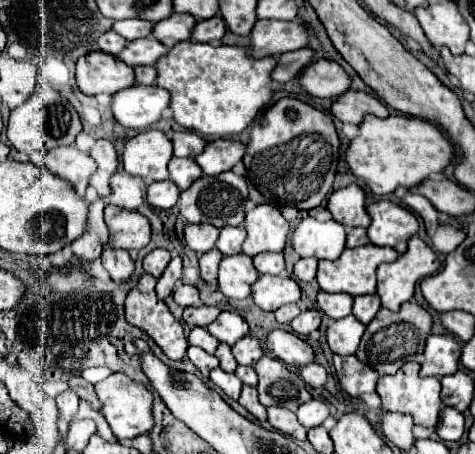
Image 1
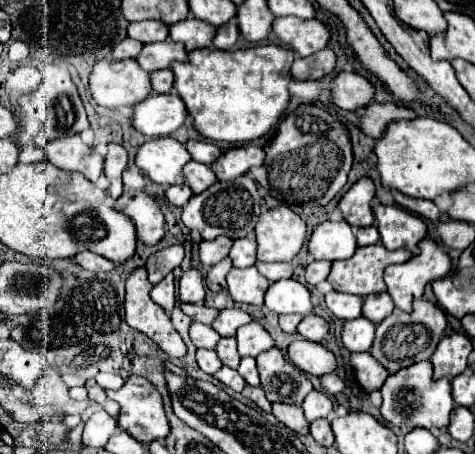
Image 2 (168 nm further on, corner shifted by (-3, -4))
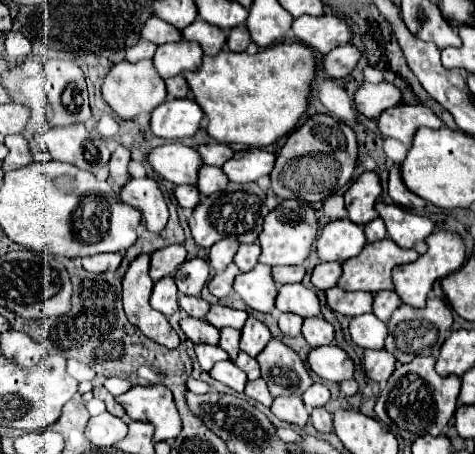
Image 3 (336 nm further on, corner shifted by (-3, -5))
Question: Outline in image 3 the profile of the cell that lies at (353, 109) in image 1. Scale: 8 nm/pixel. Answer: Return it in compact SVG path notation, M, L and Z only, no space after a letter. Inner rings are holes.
M395 105L379 115L377 125L383 137L393 137L401 141L405 147L409 147L419 127L439 129L443 123L425 105Z

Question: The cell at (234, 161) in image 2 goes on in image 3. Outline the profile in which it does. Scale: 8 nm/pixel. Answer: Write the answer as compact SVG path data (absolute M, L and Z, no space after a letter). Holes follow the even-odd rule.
M251 147L245 151L237 151L223 165L223 171L233 183L251 183L261 175L269 175L273 163L275 163L275 153Z

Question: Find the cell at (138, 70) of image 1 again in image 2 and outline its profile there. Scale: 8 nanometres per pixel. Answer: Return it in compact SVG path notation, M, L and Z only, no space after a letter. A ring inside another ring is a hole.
M157 70L151 74L151 82L153 82L153 90L161 92L161 94L169 94L173 90L173 72L171 70Z

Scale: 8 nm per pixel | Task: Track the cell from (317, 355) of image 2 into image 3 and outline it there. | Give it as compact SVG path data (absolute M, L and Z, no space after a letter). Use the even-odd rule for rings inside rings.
M323 345L309 351L307 365L325 381L345 381L353 377L353 361L337 345Z

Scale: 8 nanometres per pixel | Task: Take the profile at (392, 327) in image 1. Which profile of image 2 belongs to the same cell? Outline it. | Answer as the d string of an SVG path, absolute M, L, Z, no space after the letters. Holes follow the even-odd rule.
M419 298L413 302L413 312L407 314L407 312L395 308L391 316L387 316L381 324L377 324L375 342L373 342L373 348L369 352L373 354L373 358L377 358L393 374L401 368L411 366L417 360L431 358L439 340L443 338L445 326L447 326L445 312L437 304Z

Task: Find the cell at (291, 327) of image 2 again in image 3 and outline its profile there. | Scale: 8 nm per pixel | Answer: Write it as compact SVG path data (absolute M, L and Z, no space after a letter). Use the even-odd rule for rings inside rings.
M281 313L279 315L279 329L285 335L297 337L301 333L301 323L303 323L303 317L299 317L299 315L293 315L293 313Z

